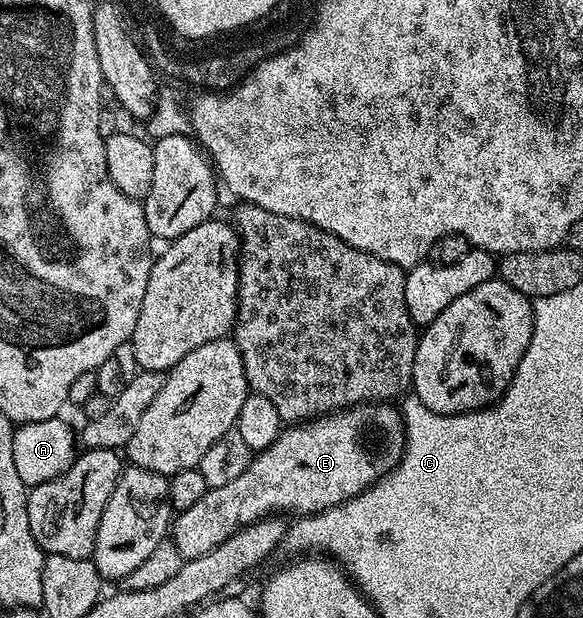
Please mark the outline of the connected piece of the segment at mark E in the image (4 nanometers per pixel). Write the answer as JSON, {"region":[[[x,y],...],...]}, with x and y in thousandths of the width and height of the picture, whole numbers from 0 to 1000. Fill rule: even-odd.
{"region":[[[626,647],[595,663],[578,663],[575,670],[557,670],[554,676],[537,676],[532,683],[482,694],[470,718],[444,730],[408,777],[381,783],[381,790],[357,791],[340,816],[307,827],[292,853],[292,874],[319,906],[353,900],[353,893],[381,880],[381,874],[395,874],[395,867],[417,851],[468,835],[544,832],[614,803],[678,761],[693,735],[693,710],[683,706],[683,693],[693,688],[693,672],[672,657],[678,655],[659,647]]]}

